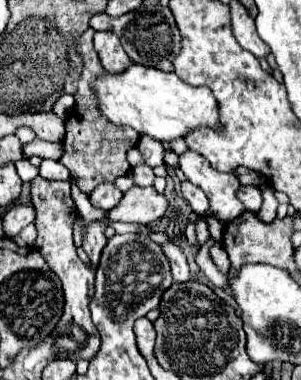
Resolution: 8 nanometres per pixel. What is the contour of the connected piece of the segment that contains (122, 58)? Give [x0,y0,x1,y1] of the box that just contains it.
[94,32,132,72]

